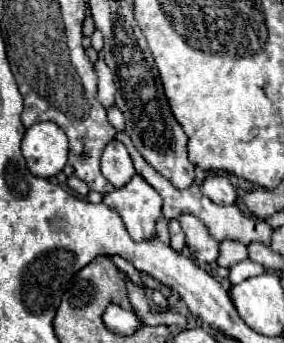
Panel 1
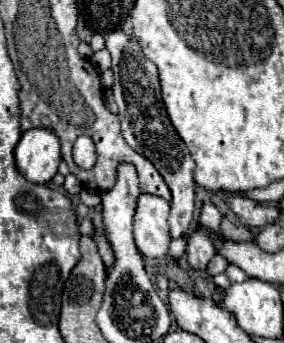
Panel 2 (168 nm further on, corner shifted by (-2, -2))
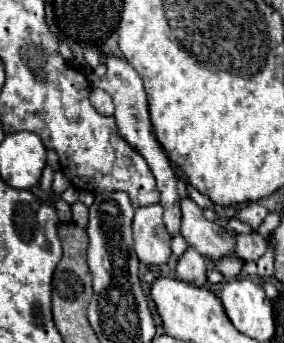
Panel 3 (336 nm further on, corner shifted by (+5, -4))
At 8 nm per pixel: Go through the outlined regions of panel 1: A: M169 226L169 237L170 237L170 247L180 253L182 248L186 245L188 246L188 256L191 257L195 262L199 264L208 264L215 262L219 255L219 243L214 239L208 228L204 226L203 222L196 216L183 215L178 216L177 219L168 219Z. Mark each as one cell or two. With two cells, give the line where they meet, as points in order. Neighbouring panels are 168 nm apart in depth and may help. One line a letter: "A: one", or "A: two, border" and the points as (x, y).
A: two, border (177, 219), (184, 235), (185, 244)

